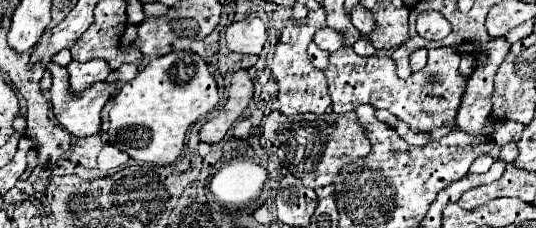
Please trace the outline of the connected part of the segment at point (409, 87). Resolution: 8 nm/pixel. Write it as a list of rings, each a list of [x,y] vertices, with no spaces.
[[[343,46],[329,56],[325,76],[329,82],[333,112],[343,114],[355,110],[359,104],[371,104],[375,108],[389,110],[399,120],[407,122],[415,132],[431,132],[441,126],[457,128],[455,116],[467,84],[465,76],[459,72],[459,54],[453,48],[429,50],[427,66],[421,72],[413,72],[407,80],[399,80],[395,76],[395,64],[391,58],[363,58],[357,56],[353,48]]]

